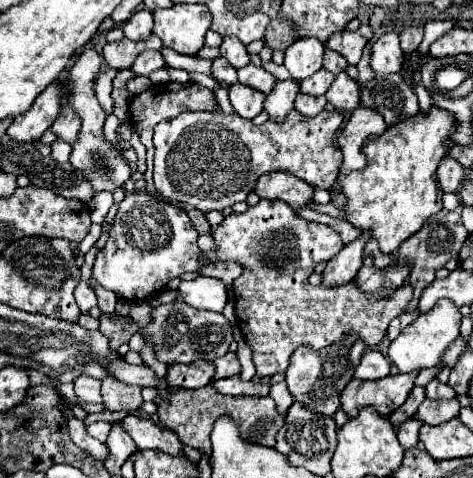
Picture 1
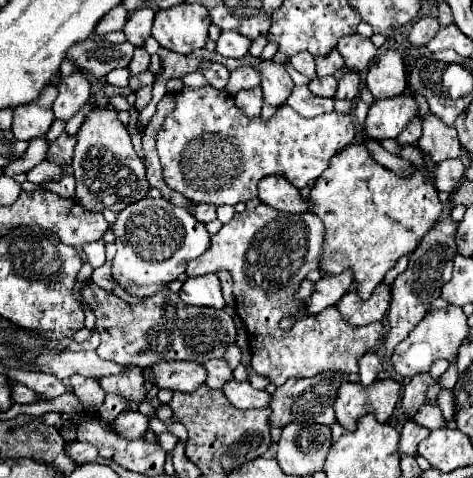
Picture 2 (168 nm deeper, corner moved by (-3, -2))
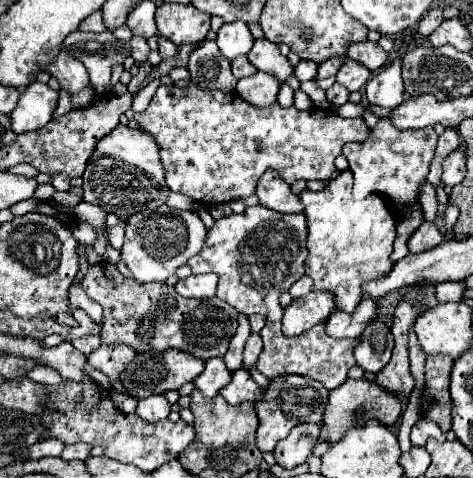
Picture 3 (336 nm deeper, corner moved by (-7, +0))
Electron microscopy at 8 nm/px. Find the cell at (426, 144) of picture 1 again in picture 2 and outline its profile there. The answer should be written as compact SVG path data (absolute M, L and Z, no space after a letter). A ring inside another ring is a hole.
M350 144L338 152L306 198L308 212L316 214L326 228L320 270L324 274L352 270L356 294L360 300L368 300L384 274L402 254L410 254L438 220L442 204L434 188L434 170L434 164L426 164L426 174L414 168L412 178L400 178L378 166L364 144Z

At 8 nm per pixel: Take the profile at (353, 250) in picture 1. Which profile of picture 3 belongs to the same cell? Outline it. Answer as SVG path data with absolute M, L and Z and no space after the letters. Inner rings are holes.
M310 292L298 300L294 300L290 306L284 308L284 320L282 320L282 332L284 336L298 336L312 328L314 324L326 322L328 316L334 312L332 294L324 292Z

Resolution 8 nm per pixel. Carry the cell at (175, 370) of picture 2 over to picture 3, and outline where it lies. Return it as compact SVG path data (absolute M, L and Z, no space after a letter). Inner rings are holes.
M166 350L166 352L144 352L128 364L120 380L134 392L134 398L146 398L150 394L164 394L166 390L178 390L186 382L194 382L194 378L204 370L204 362L194 358L192 354L180 350Z

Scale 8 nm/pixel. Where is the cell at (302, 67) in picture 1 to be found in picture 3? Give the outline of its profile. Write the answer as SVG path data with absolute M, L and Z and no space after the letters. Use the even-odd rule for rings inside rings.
M300 60L300 64L294 68L294 76L296 76L300 82L312 80L312 78L316 78L316 70L318 70L318 64L316 64L316 62Z

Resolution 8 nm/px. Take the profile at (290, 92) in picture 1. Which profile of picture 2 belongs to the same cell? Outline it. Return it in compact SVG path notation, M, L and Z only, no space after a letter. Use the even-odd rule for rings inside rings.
M260 60L256 70L262 78L260 86L264 90L264 102L276 108L282 106L294 88L294 82L288 76L284 64L278 64L274 60Z

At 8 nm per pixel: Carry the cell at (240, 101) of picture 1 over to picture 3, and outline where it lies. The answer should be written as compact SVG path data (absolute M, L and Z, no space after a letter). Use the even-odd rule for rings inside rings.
M258 72L250 78L242 78L236 84L236 92L252 106L264 108L276 102L276 94L280 90L278 80L274 80L270 74Z

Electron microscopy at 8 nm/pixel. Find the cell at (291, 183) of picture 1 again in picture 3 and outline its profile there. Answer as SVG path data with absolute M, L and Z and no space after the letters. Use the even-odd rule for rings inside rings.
M268 170L260 182L258 182L258 190L256 196L260 198L260 204L276 210L276 212L304 212L304 206L300 202L300 198L292 192L290 184L286 184L274 170Z

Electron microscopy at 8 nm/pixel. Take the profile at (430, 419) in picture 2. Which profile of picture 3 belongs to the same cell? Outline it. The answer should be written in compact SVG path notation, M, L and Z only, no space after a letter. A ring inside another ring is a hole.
M420 418L412 428L412 444L414 446L424 446L428 438L444 440L444 434L442 434L440 426L436 426L436 422L432 422L428 418Z

